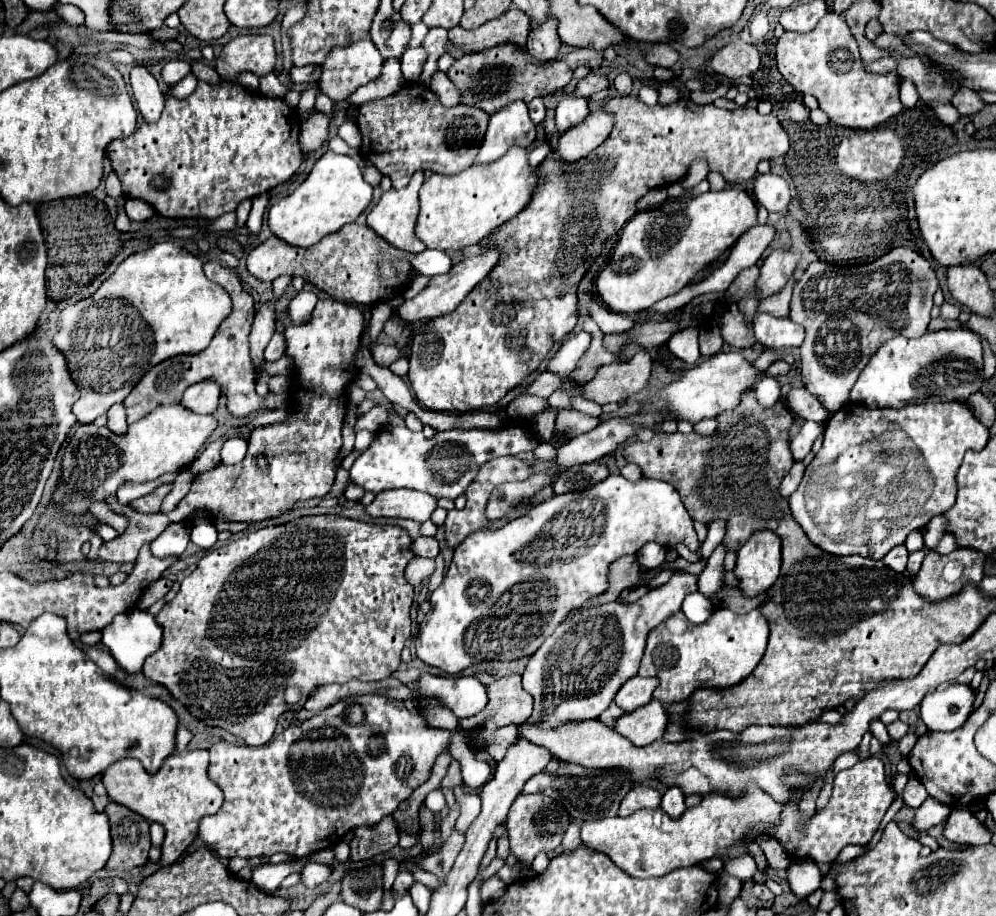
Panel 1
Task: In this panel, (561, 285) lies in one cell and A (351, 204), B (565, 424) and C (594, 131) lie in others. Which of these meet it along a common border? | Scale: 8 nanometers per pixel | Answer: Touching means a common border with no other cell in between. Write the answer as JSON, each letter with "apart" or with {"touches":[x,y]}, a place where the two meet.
{"A":"apart","B":"apart","C":{"touches":[594,148]}}

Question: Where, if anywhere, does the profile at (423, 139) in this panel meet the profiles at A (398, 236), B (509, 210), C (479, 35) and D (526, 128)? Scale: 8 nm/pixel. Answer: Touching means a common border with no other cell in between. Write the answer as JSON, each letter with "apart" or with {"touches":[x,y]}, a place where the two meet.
{"A":{"touches":[408,182]},"B":{"touches":[453,173]},"C":"apart","D":{"touches":[482,139]}}

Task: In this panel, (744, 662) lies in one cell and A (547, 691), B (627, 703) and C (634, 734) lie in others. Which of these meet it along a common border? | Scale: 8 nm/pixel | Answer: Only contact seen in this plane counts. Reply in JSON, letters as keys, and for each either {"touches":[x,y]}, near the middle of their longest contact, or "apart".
{"A":{"touches":[646,638]},"B":{"touches":[651,676]},"C":{"touches":[659,700]}}

